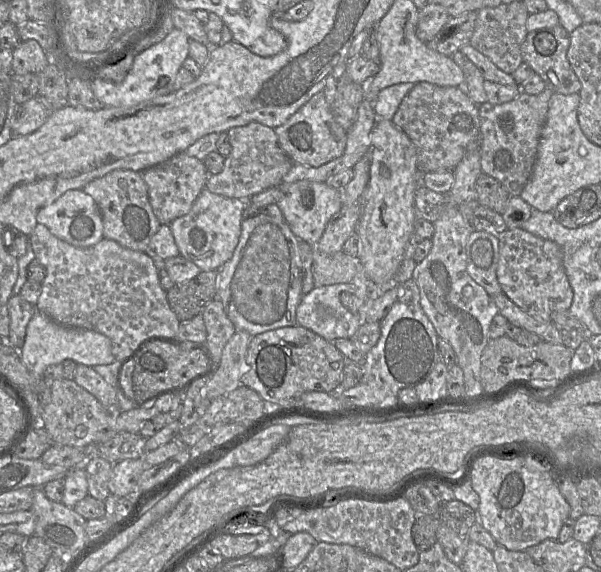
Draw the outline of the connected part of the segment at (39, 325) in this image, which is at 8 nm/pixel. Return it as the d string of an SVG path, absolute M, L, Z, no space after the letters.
M37 310L27 325L24 344L19 353L25 367L39 378L43 378L48 366L66 359L90 367L111 364L116 360L112 354L111 340L107 336L93 330L58 324Z

